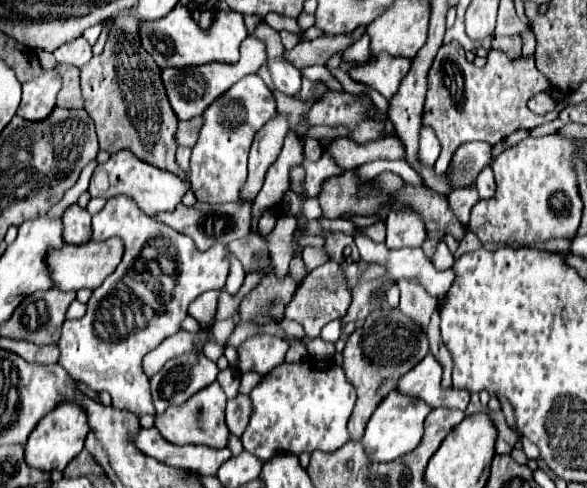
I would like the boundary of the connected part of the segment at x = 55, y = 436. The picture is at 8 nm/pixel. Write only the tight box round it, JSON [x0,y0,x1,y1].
[24,403,88,471]

